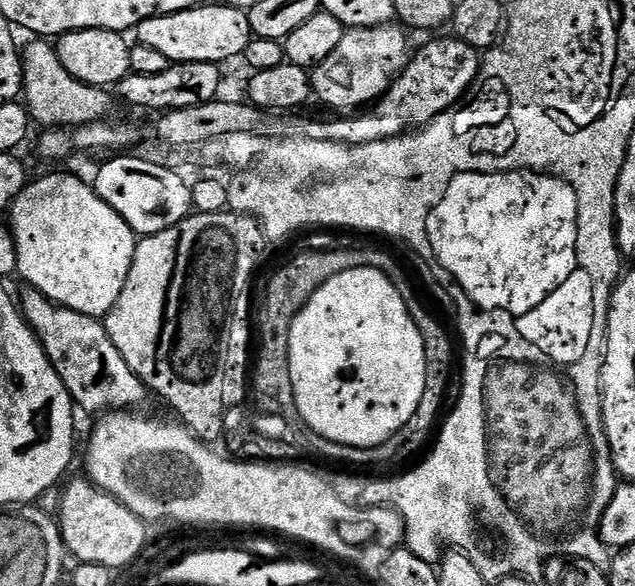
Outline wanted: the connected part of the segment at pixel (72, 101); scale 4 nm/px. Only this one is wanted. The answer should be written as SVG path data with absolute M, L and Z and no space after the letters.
M34 38L31 44L21 49L22 91L24 103L32 117L33 123L46 124L50 130L73 130L85 124L96 124L107 119L110 112L111 93L105 88L80 82L64 70L60 62L58 49L49 39Z

